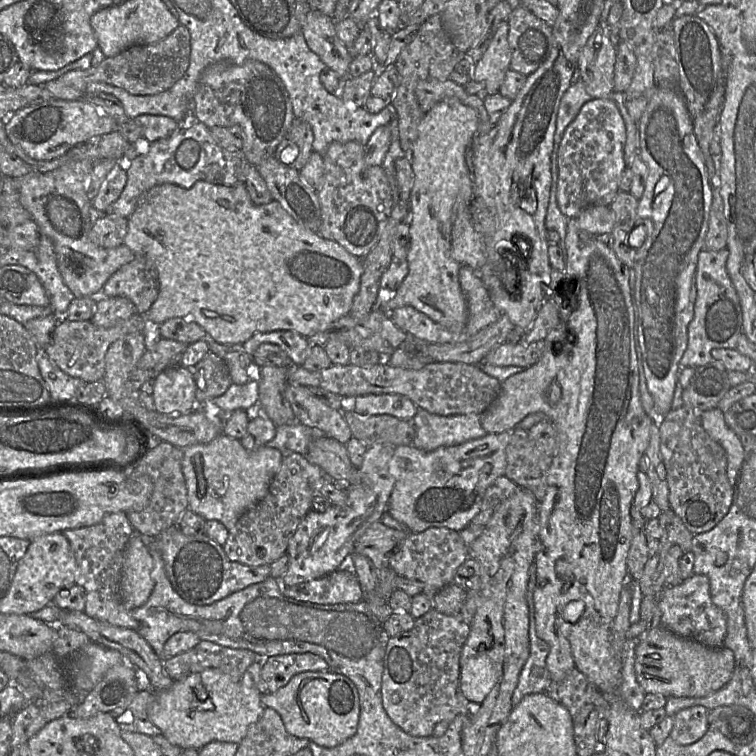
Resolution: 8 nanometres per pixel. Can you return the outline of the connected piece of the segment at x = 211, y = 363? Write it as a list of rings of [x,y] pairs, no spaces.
[[[209,351],[193,368],[196,405],[226,392],[232,383],[225,361]]]

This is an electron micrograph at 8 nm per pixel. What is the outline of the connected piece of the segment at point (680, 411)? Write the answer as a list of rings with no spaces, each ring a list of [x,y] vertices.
[[[683,405],[660,418],[660,452],[667,472],[670,507],[694,535],[710,531],[728,513],[733,501],[734,489],[727,477],[726,451],[708,435],[701,424],[700,413],[692,408]]]

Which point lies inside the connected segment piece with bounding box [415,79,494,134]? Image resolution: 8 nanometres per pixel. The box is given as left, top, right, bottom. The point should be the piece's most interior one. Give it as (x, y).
(429, 92)

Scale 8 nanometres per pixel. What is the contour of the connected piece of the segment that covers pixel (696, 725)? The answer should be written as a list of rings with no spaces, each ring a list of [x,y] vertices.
[[[702,705],[691,706],[674,716],[670,737],[680,745],[692,744],[704,736],[708,727],[708,709]]]

